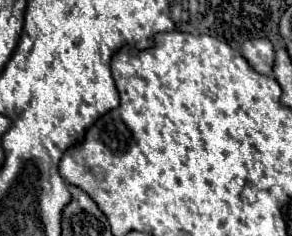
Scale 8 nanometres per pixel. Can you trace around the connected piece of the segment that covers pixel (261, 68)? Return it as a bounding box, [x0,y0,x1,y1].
[241,40,275,76]

